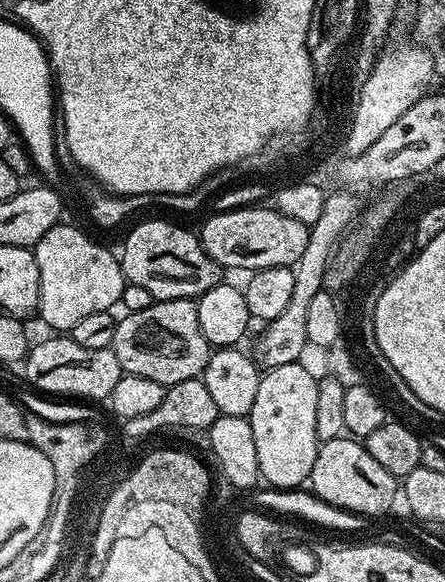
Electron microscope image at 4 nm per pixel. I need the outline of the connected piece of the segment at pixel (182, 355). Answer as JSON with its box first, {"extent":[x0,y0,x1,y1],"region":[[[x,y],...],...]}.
{"extent":[113,298,213,385],"region":[[[164,298],[162,301],[152,302],[151,306],[141,309],[140,311],[132,311],[124,314],[124,319],[120,318],[115,325],[115,341],[113,350],[117,361],[124,368],[130,366],[129,360],[135,357],[149,359],[155,364],[163,364],[163,373],[159,375],[160,382],[165,385],[180,383],[181,381],[189,381],[202,376],[207,363],[211,360],[211,352],[213,350],[208,343],[205,333],[201,333],[201,325],[199,324],[199,305],[194,298],[173,299]]]}

